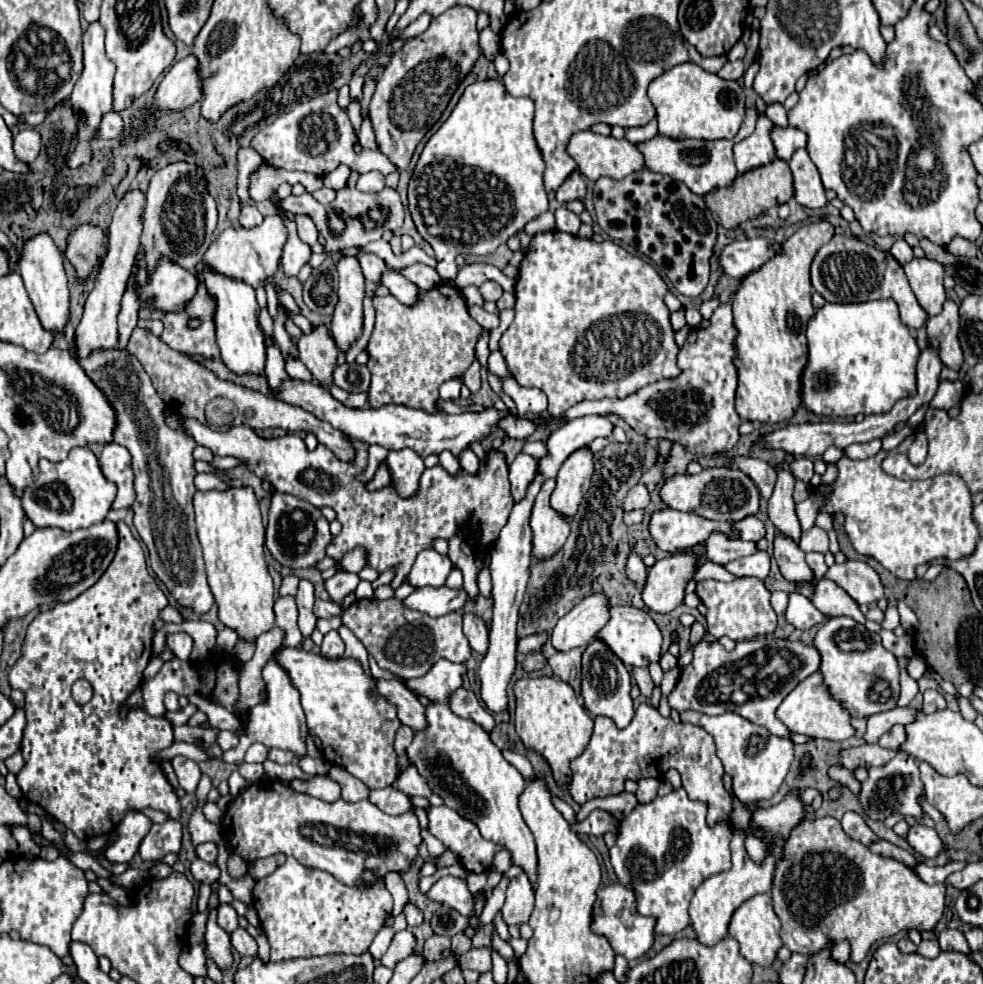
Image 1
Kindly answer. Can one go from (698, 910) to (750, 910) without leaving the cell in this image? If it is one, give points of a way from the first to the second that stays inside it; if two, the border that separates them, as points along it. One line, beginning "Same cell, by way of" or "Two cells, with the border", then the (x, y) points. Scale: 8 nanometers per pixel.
Two cells, with the border (728, 936), (728, 926), (733, 913), (745, 901), (752, 899), (755, 895), (770, 892)

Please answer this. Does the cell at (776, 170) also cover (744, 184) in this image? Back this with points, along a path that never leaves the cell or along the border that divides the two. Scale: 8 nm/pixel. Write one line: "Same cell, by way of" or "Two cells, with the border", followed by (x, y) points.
Same cell, by way of (748, 187)

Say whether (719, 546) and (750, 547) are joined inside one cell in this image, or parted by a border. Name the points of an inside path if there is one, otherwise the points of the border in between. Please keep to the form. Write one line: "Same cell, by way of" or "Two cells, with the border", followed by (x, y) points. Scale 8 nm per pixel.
Same cell, by way of (734, 546)

